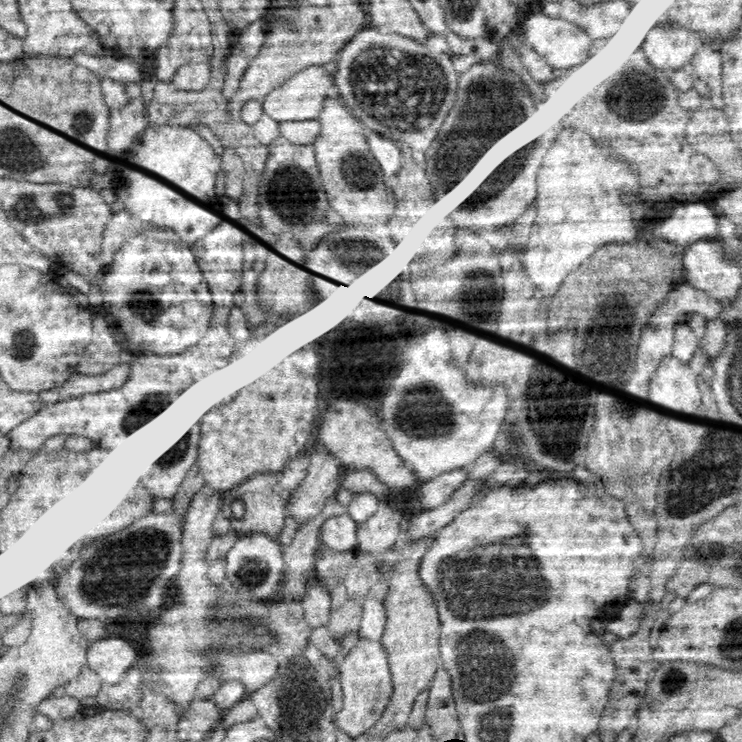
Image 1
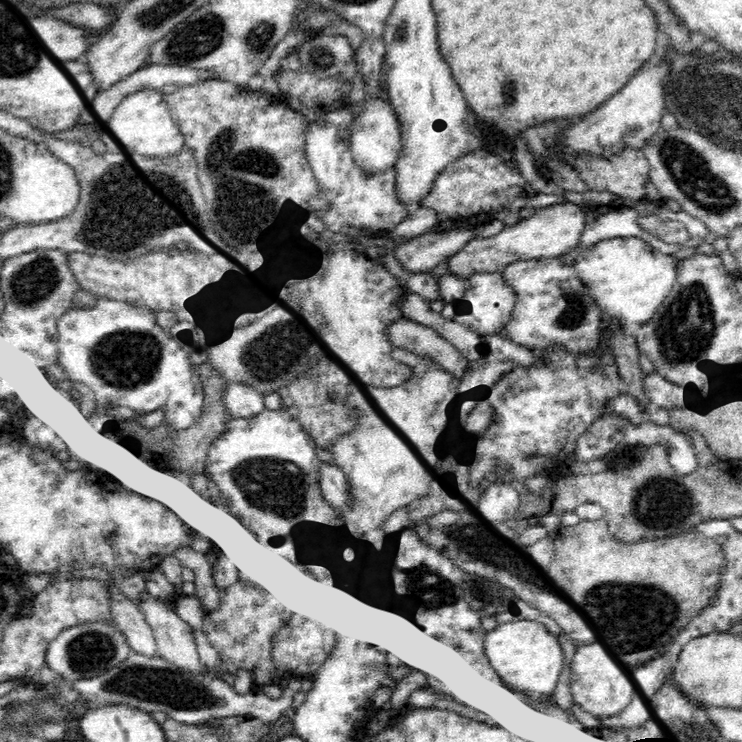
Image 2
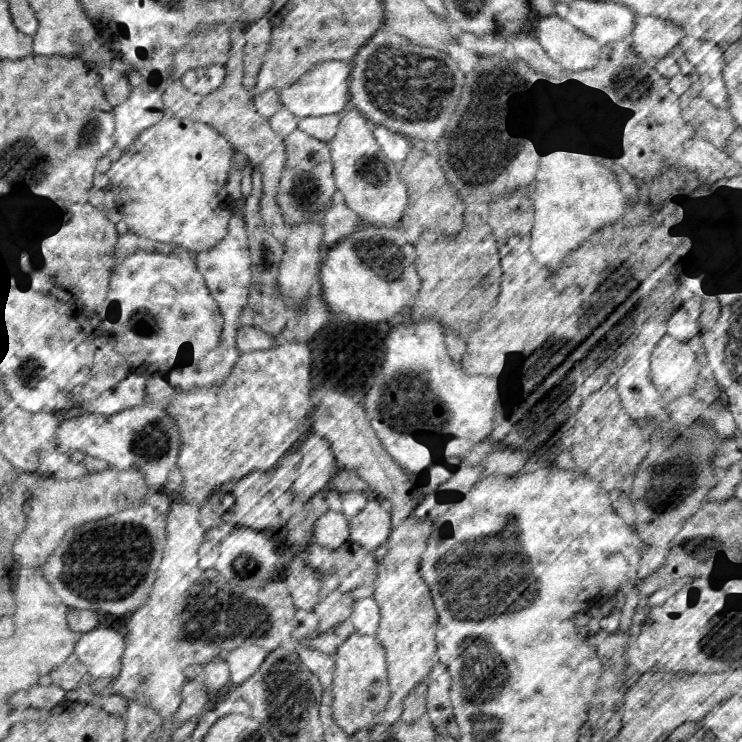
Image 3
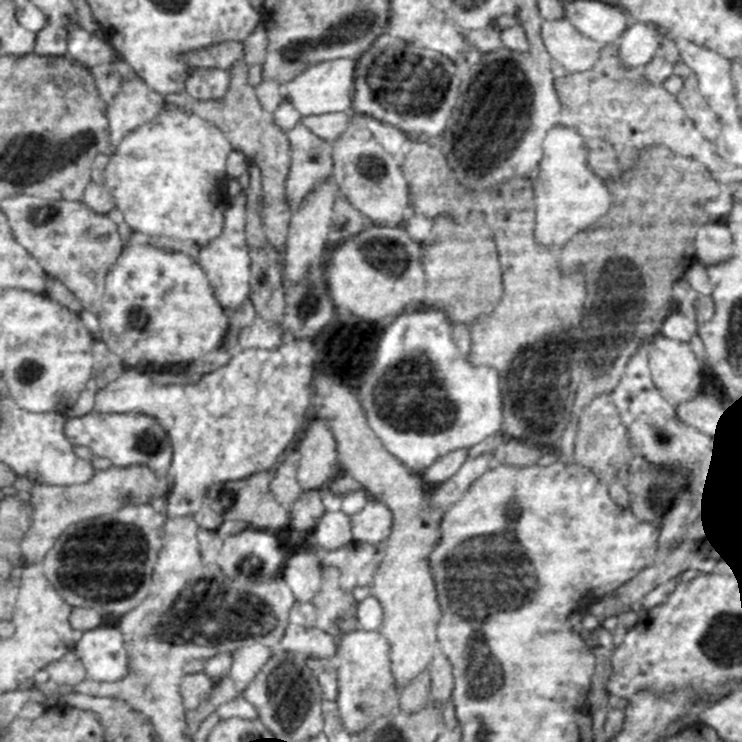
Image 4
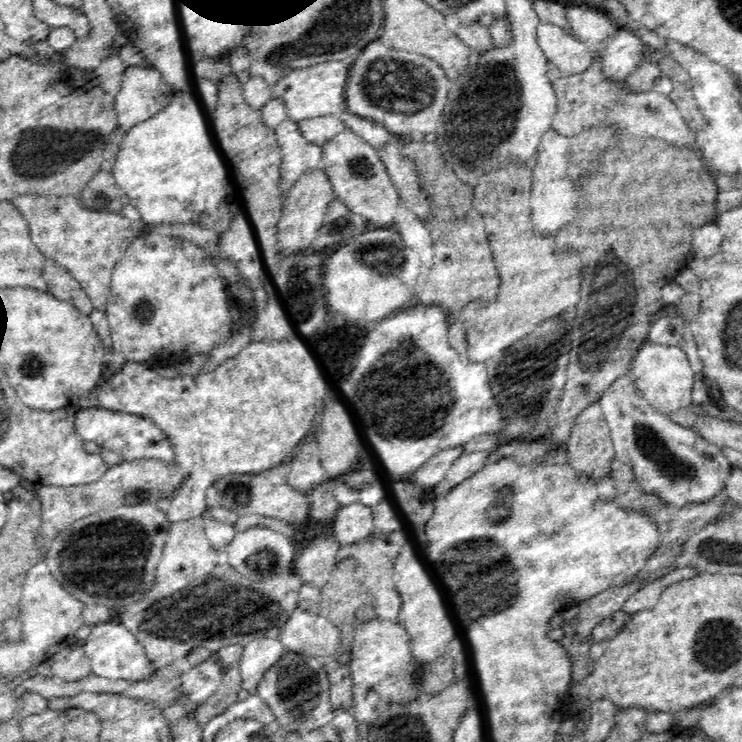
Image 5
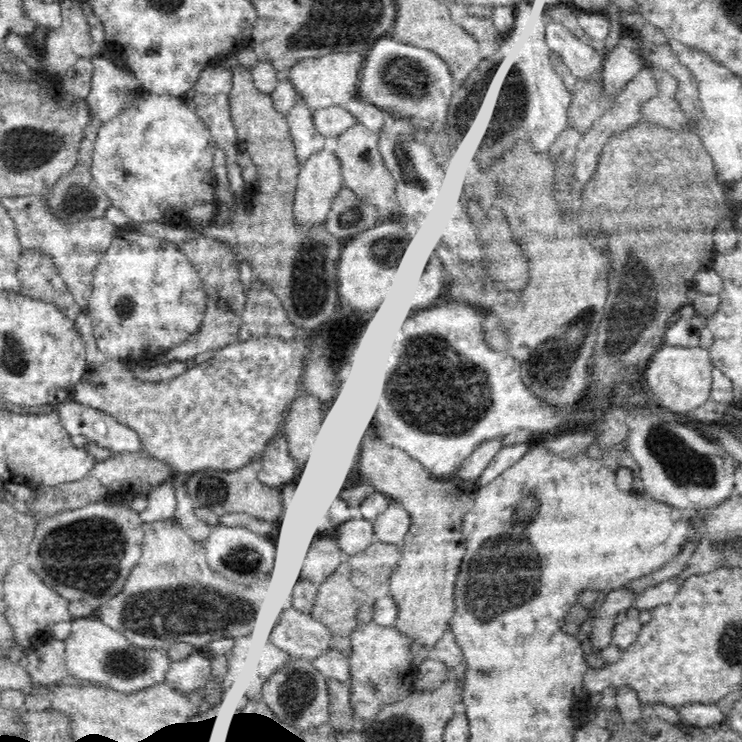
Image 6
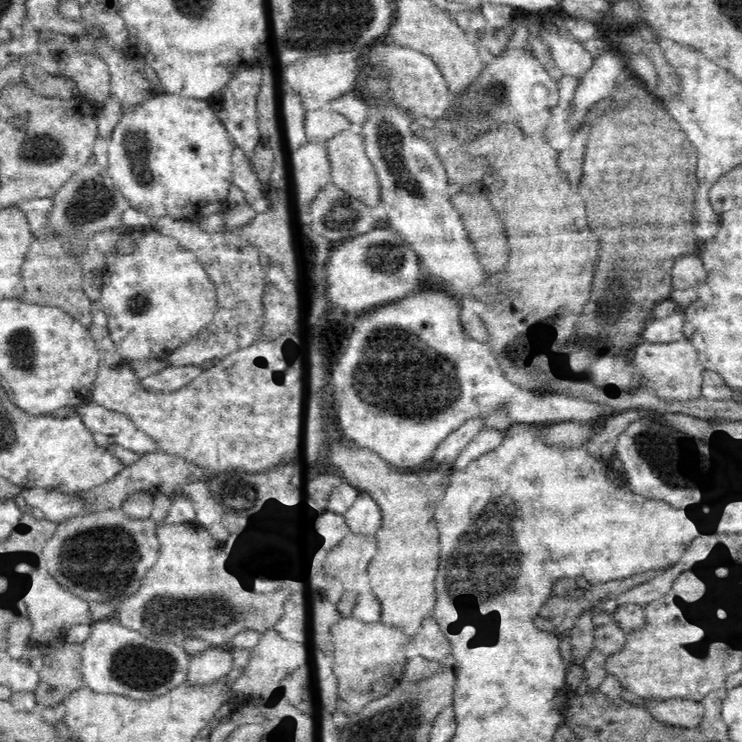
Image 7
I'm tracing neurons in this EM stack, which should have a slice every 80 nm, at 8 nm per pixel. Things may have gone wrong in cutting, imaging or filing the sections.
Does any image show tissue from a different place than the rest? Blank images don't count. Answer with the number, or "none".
2

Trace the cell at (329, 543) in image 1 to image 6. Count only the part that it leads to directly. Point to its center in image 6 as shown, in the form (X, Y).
(356, 536)

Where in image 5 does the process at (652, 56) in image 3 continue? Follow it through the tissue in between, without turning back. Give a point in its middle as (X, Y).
(624, 53)

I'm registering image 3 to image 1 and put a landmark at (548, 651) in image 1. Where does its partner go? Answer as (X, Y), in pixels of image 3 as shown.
(540, 652)

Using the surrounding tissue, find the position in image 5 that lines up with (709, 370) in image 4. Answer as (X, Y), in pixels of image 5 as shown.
(701, 373)

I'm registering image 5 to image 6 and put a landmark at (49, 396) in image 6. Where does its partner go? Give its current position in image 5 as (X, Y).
(65, 398)

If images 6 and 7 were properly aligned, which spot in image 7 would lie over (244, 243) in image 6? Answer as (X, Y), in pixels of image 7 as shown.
(265, 242)

